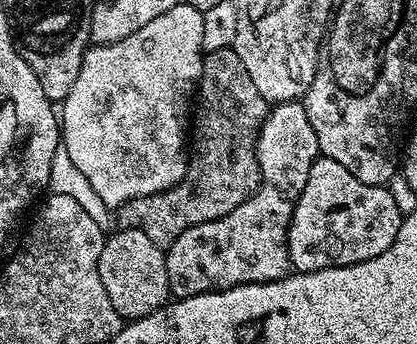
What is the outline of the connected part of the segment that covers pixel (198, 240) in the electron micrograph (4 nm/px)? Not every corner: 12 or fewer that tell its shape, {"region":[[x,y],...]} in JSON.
{"region":[[301,100],[258,130],[256,192],[165,250],[175,298],[291,272],[320,155]]}

